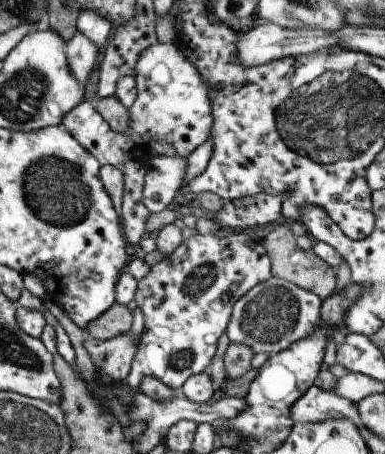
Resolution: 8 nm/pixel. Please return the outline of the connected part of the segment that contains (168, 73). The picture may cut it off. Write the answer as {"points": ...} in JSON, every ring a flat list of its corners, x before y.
{"points":[[176,43,148,45,134,69,137,95,128,109,129,123,124,134,116,132,88,102,74,107,61,123,102,165,123,167,129,160,143,163,155,156,185,158,210,139,212,97,202,75,179,51]]}

